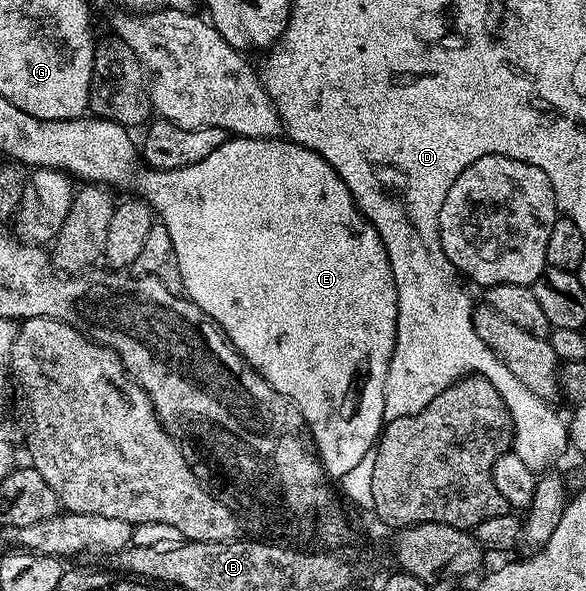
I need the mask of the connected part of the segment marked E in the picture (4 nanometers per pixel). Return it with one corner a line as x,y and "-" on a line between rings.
229,137
210,157
202,157
202,161
194,161
194,165
186,165
169,171
144,169
136,187
143,195
149,207
158,216
159,222
166,225
170,233
170,241
174,241
174,253
178,253
178,269
182,269
184,282
183,294
198,305
216,322
217,327
228,336
236,352
246,360
258,374
278,393
286,396
302,413
307,434
316,445
316,454
321,464
333,480
338,481
350,469
355,469
362,457
373,454
377,440
384,427
384,386
386,373
396,348
396,322
398,321
398,293
394,285
394,273
390,269
390,261
386,257
386,249
382,245
382,237
378,237
378,229
358,209
350,189
342,181
342,177
332,168
317,151
303,147
284,137
274,139
245,139

